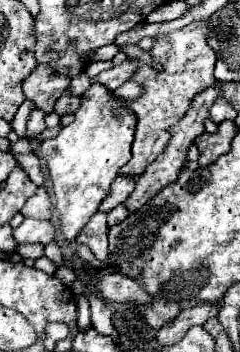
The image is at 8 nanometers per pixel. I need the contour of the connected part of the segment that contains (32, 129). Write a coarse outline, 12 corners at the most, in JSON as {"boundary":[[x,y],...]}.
{"boundary":[[42,109],[32,111],[26,133],[30,141],[40,141],[40,135],[46,129]]}

